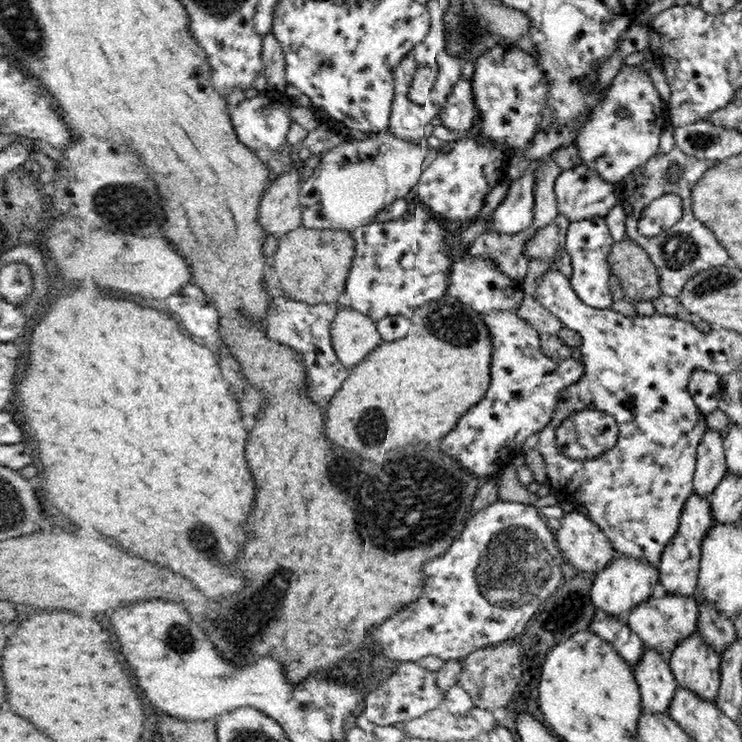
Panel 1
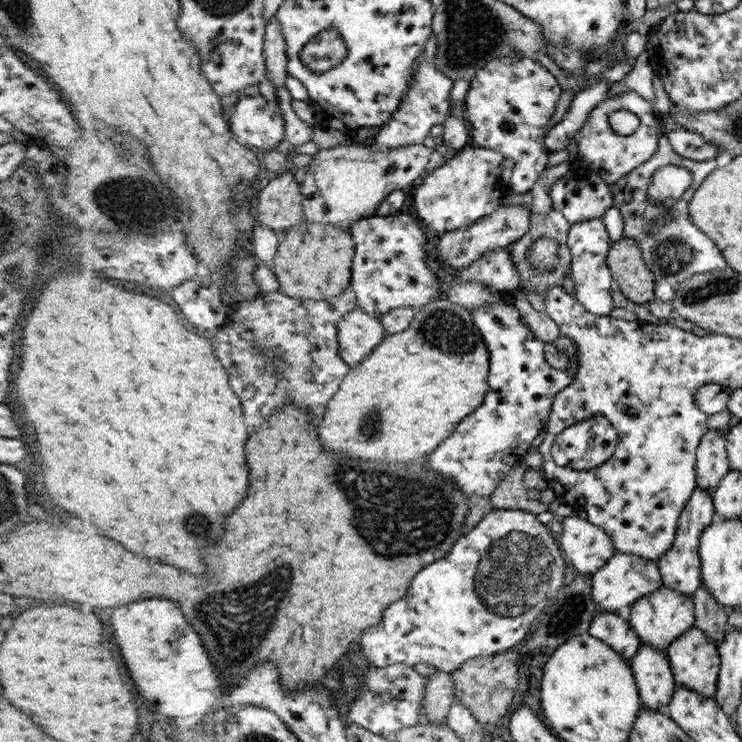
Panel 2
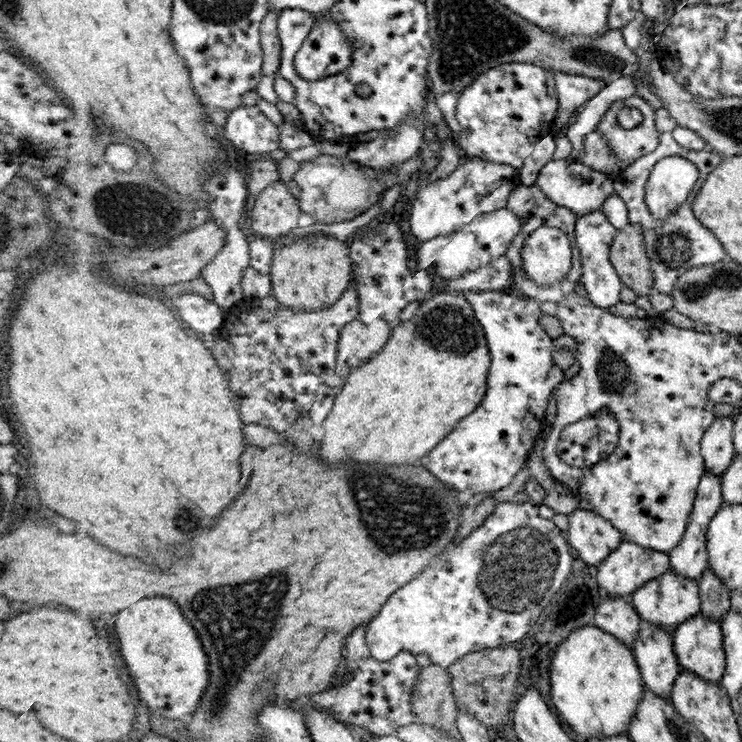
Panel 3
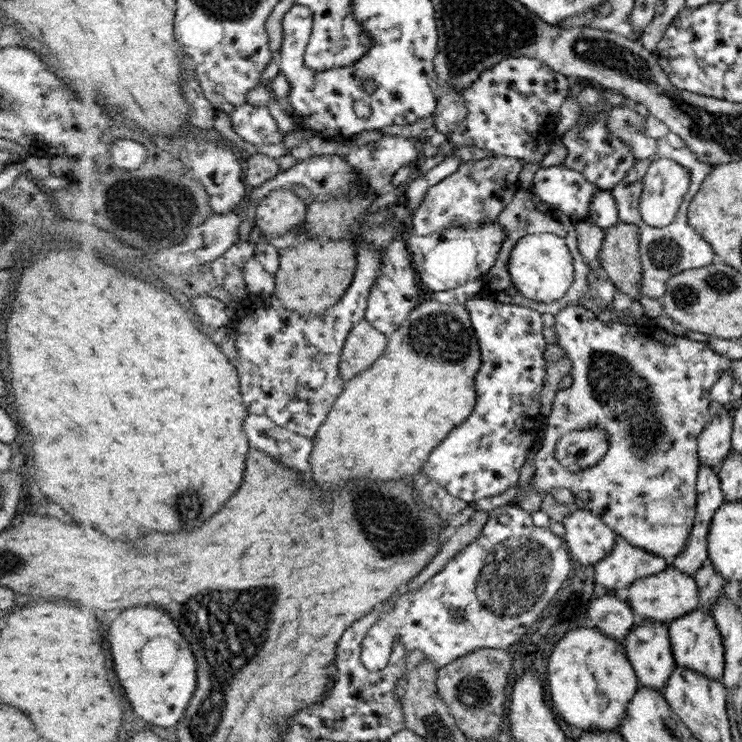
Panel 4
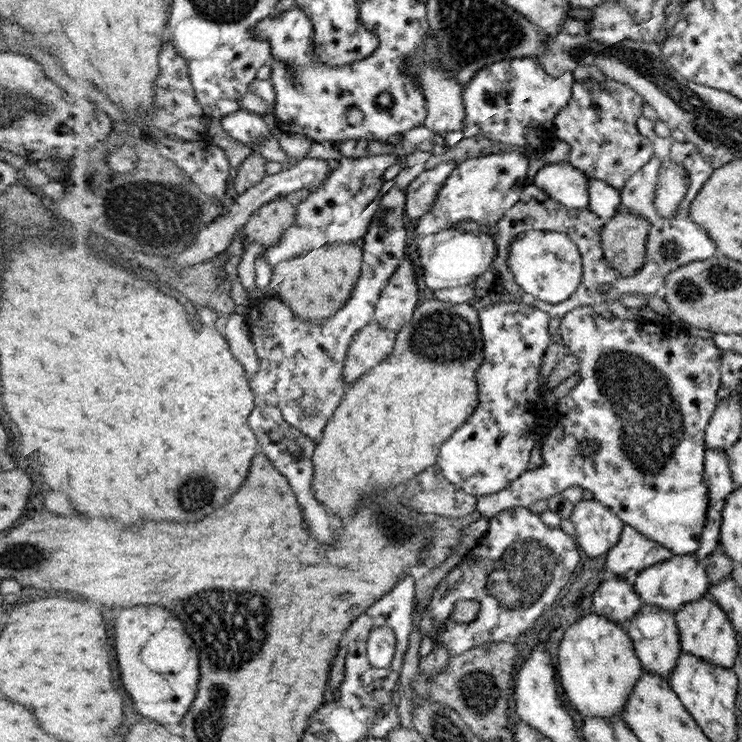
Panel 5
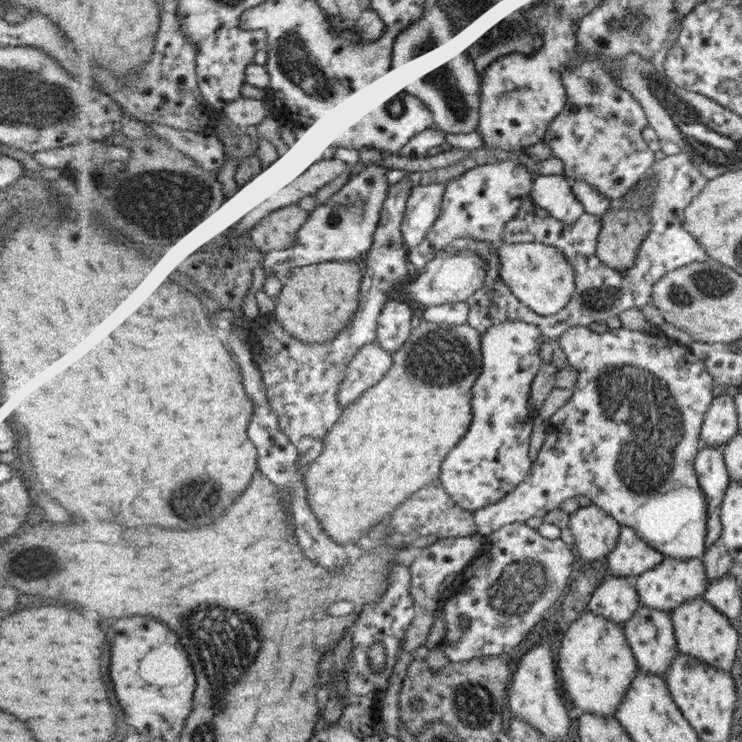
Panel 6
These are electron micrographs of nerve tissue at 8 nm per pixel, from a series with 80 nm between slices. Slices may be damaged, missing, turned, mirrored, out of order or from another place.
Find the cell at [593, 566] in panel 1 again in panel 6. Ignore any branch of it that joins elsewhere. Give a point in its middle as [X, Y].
[595, 533]

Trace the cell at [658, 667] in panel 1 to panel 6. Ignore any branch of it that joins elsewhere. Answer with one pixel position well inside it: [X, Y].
[651, 633]

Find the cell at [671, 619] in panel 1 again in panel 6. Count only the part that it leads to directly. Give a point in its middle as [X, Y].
[676, 581]

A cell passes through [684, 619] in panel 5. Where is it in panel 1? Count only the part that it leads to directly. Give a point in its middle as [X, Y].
[696, 667]

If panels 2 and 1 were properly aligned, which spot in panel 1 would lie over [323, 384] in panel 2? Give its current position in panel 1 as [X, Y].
[323, 390]

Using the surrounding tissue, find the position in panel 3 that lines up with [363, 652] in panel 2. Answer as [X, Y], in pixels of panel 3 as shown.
[368, 647]

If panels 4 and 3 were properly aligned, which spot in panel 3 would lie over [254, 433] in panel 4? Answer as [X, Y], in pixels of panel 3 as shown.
[249, 438]

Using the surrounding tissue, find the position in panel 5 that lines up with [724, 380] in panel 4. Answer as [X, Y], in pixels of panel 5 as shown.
[731, 375]

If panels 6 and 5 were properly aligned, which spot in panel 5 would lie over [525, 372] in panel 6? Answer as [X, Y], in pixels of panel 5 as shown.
[527, 360]

